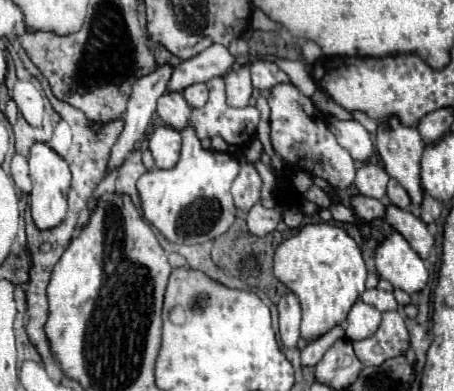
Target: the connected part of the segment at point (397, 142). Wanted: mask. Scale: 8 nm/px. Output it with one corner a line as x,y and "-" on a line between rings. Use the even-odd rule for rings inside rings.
397,118
391,120
391,128
377,130
377,150
385,164
385,170
395,178
411,196
411,202
419,206
423,202
421,188
421,154
423,140
415,128
401,126

